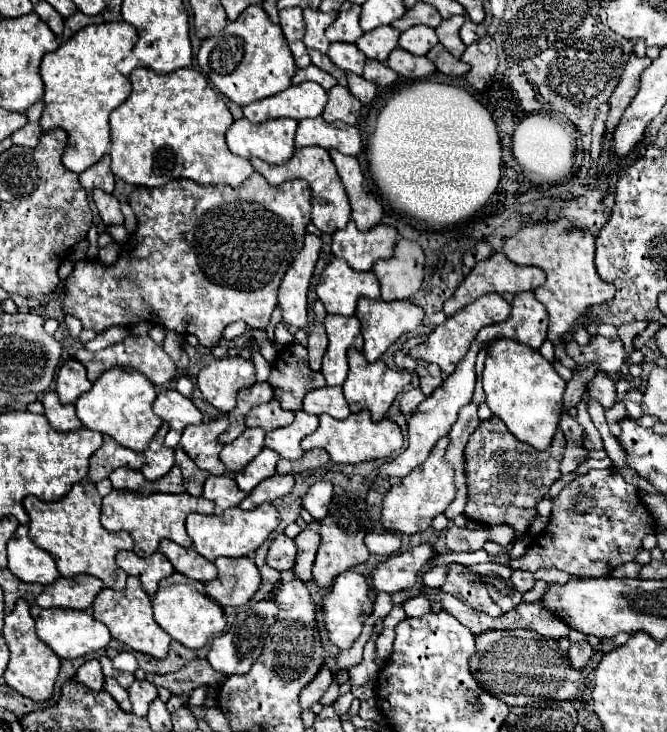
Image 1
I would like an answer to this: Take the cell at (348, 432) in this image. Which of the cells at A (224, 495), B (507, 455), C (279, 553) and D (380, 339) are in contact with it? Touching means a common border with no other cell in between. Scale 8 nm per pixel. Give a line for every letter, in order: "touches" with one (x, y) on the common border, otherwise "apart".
A: apart
B: apart
C: apart
D: apart

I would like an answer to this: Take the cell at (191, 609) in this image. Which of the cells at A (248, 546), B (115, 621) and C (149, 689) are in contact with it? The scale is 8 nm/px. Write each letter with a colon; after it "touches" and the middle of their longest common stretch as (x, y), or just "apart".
A: apart
B: touches (158, 623)
C: apart

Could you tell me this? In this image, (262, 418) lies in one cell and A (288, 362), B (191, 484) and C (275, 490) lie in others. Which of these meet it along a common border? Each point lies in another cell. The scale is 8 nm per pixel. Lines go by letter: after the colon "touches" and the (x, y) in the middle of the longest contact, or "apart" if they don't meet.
A: touches (282, 406)
B: apart
C: apart

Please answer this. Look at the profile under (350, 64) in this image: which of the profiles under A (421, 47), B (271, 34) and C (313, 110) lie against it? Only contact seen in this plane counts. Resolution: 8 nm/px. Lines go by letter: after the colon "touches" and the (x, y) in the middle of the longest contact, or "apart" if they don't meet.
A: apart
B: apart
C: apart

